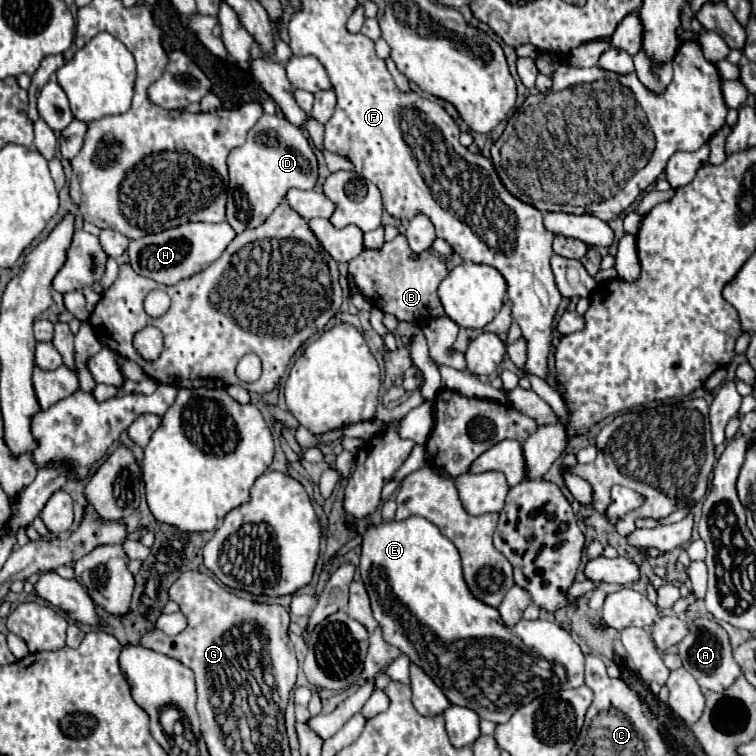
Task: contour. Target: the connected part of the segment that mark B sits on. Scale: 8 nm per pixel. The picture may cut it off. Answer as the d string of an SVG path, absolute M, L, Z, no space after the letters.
M401 233L381 249L365 249L359 257L349 261L349 275L353 277L355 293L365 295L373 307L395 315L397 321L415 323L419 327L425 327L431 319L445 315L437 297L437 287L447 277L447 273L449 269L445 261L441 261L431 251L411 251L407 237Z

